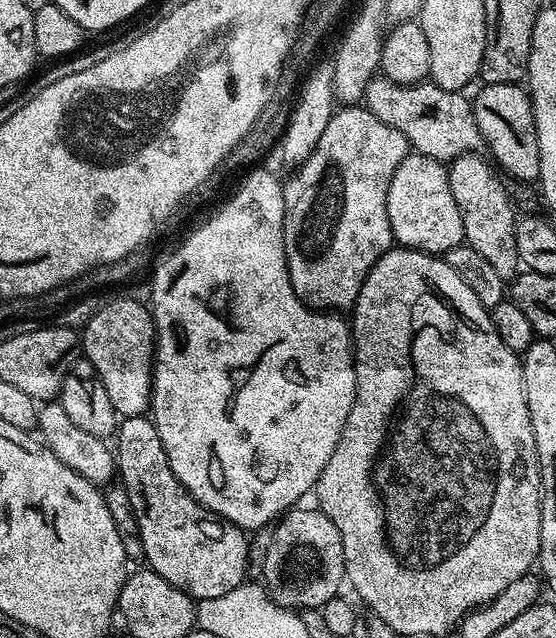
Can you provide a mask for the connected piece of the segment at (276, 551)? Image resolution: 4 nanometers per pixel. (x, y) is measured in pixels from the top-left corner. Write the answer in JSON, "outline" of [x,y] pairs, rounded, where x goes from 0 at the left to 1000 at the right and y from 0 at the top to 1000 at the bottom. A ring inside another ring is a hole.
{"outline":[[[572,798],[540,799],[516,803],[487,828],[471,909],[484,936],[498,948],[534,961],[588,953],[588,945],[610,929],[612,918],[622,914],[615,842],[601,817],[594,817],[594,810]]]}

